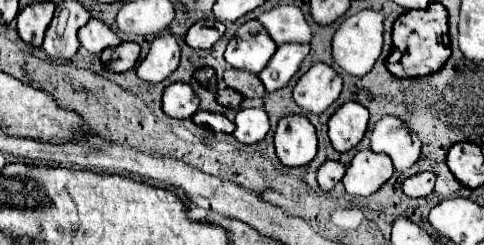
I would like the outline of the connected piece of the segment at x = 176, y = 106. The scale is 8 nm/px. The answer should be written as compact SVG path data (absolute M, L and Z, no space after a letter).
M174 82L164 88L162 108L172 118L190 118L198 110L198 96L190 84Z

